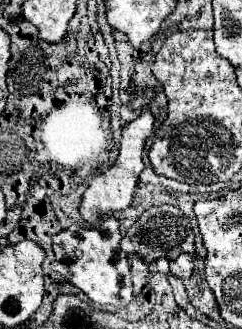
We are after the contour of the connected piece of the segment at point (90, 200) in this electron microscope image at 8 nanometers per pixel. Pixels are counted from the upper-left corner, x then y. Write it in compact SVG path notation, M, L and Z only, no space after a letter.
M145 112L141 114L139 118L135 118L133 122L129 122L125 128L123 128L123 134L121 134L121 146L119 146L119 158L117 162L101 176L97 176L91 186L85 190L83 194L83 202L79 206L81 210L81 216L87 224L95 226L103 214L107 212L115 212L115 210L125 210L131 200L133 200L133 192L135 192L135 186L139 182L139 174L143 172L143 150L145 150L145 142L147 138L153 134L153 124L155 124L155 118L151 112Z

